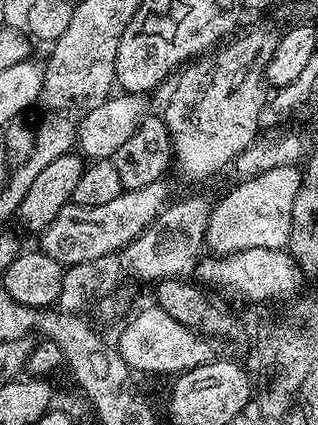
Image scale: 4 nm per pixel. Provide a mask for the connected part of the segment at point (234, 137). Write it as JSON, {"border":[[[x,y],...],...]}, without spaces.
{"border":[[[254,26],[239,38],[231,37],[213,52],[191,61],[181,71],[164,117],[174,146],[173,165],[188,181],[198,182],[220,173],[259,137],[258,117],[268,106],[266,69],[279,37],[279,31],[270,26]]]}

